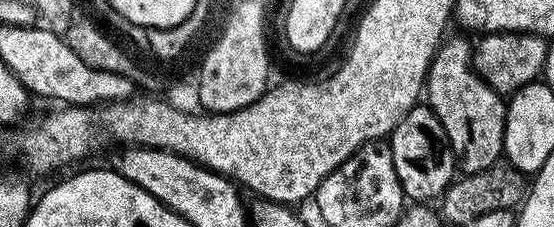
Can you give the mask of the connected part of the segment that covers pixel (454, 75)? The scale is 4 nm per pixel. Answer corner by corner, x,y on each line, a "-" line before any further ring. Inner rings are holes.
466,35
453,36
444,39
431,61
425,81
425,104
437,114
456,165
464,173
476,172
493,166
503,156
507,105
504,97
475,73
472,41
470,44

